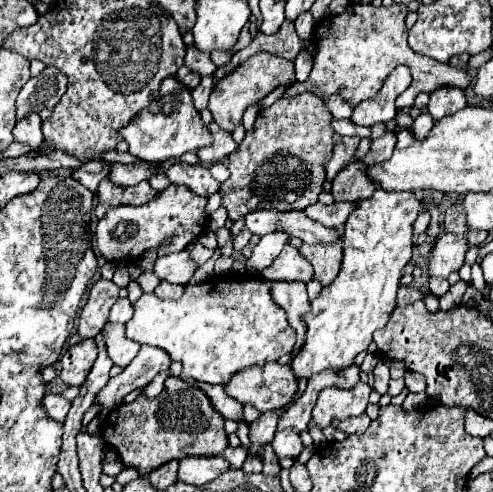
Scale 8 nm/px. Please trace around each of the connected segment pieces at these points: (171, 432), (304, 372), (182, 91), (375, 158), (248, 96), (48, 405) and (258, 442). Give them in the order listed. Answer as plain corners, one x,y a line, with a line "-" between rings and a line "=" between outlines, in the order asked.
169,376
165,380
165,388
159,396
147,398
141,394
133,402
129,402
129,404
123,402
117,408
113,408
111,414
107,414
107,418
103,420
101,436
105,438
105,442
109,446
113,446
119,452
123,466
135,468
139,474
149,474
151,470
163,466
165,462
181,460
183,456
219,456
219,454
223,454
223,450
227,448
227,434
223,430
223,422
225,420
209,404
209,398
195,384
=
381,188
375,190
371,198
359,200
357,208
345,222
343,232
343,264
341,272
333,284
325,286
321,294
311,302
311,312
307,314
307,340
303,352
295,356
291,362
291,370
297,378
311,378
317,372
327,368
341,370
353,364
355,356
373,342
375,331
383,328
397,306
397,290
399,280
403,276
405,264
411,260
413,252
413,222
421,212
421,204
417,194
413,192
383,192
=
167,76
161,82
161,88
157,96
153,98
153,102
143,112
137,112
131,124
127,124
121,130
121,136
129,144
129,152
149,164
157,164
165,160
179,160
181,154
199,150
211,144
211,132
201,122
199,110
193,106
191,88
181,84
177,76
=
387,132
387,134
381,136
381,138
375,138
375,140
371,142
369,152
367,152
365,158
363,158
363,164
365,164
365,166
375,166
375,164
387,160
387,158
393,154
395,142
397,142
397,138
395,138
393,132
=
257,52
255,56
247,58
243,64
239,64
231,74
227,74
225,78
221,78
215,84
215,92
211,94
209,100
209,110
213,114
213,120
227,132
233,132
235,126
241,122
243,112
247,106
263,100
269,92
273,92
277,86
289,84
291,80
295,80
295,70
293,70
293,62
283,60
279,56
273,56
269,52
=
47,394
43,398
43,408
53,420
65,422
65,416
67,416
67,412
71,408
71,402
65,400
61,394
=
277,408
277,410
271,410
271,412
263,412
253,424
251,424
251,430
249,430
249,438
253,442
253,446
249,448
249,454
261,454
263,450
263,444
269,444
275,436
275,426
281,418
283,410

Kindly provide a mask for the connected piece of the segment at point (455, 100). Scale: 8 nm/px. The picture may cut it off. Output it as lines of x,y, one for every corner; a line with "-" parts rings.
439,88
435,92
431,92
431,100
429,100
429,114
433,116
433,120
441,120
449,114
459,112
461,108
467,106
467,98
463,94
463,90
459,88

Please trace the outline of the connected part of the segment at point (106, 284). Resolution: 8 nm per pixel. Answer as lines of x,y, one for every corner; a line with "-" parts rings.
97,280
91,290
87,304
81,312
79,320
79,336
81,338
95,338
109,318
109,310
115,304
119,288
111,280

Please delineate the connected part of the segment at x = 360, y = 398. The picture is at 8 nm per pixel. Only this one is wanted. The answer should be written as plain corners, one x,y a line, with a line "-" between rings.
359,382
349,390
329,386
319,394
319,400
313,408
313,420
317,422
319,428
325,428
331,424
333,418
345,420
351,416
359,416
365,412
369,404
369,392
371,386
363,382

